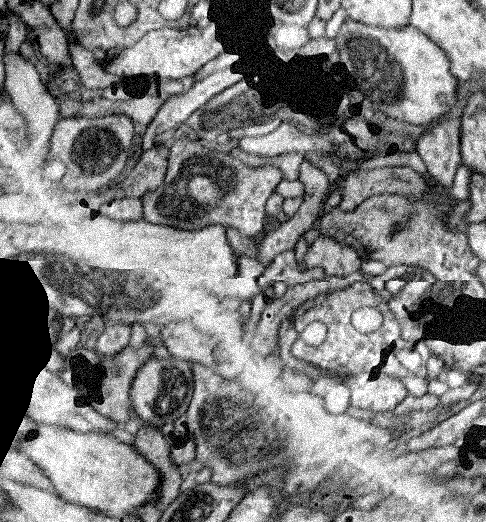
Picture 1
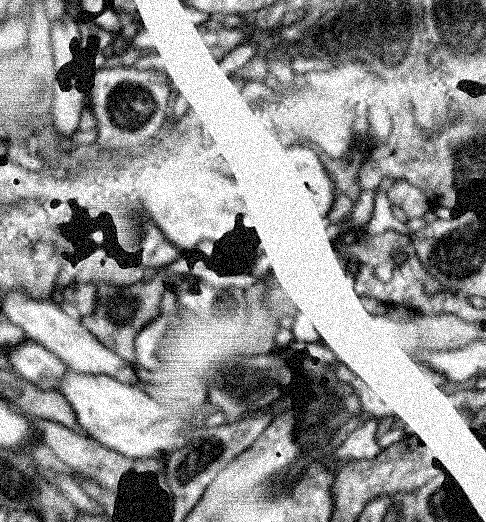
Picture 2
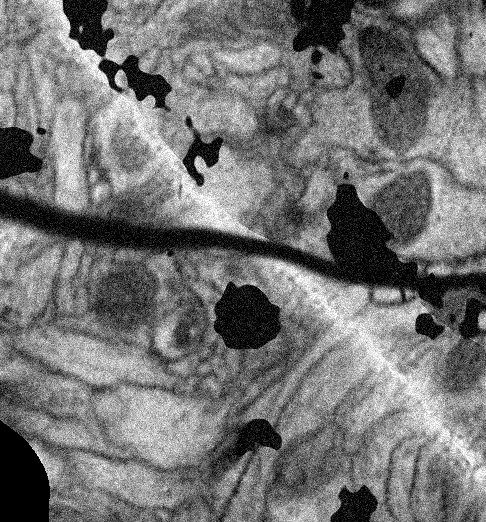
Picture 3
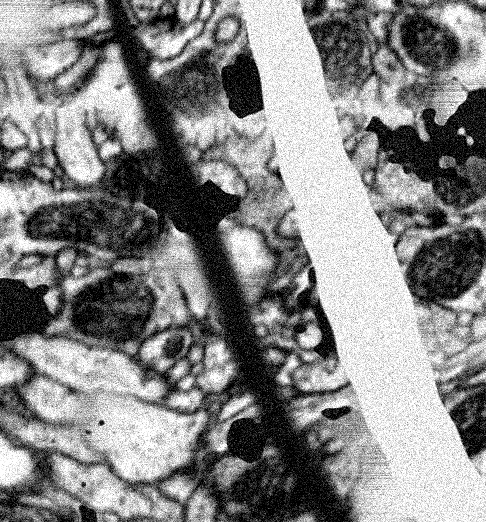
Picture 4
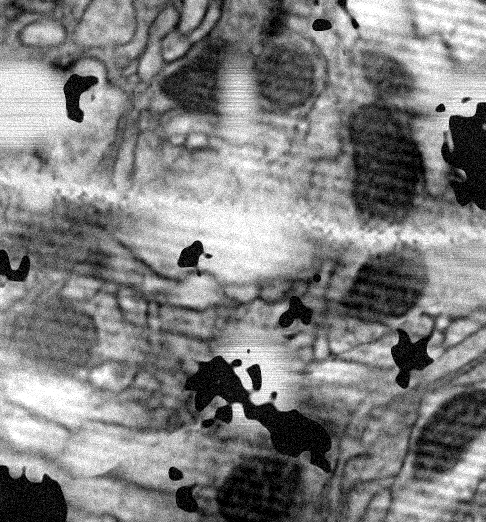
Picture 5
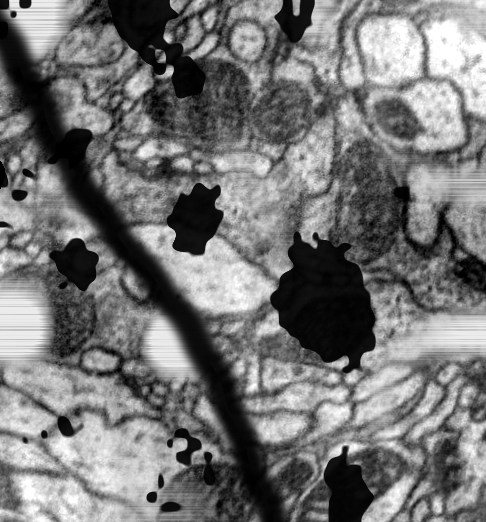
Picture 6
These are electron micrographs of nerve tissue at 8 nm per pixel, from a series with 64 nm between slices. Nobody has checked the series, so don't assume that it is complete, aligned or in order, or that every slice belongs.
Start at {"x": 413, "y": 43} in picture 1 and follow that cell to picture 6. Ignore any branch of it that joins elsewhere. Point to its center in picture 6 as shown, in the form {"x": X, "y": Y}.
{"x": 426, "y": 118}

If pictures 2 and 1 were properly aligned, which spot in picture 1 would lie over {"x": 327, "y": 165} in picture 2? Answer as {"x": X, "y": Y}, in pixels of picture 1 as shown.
{"x": 240, "y": 238}

